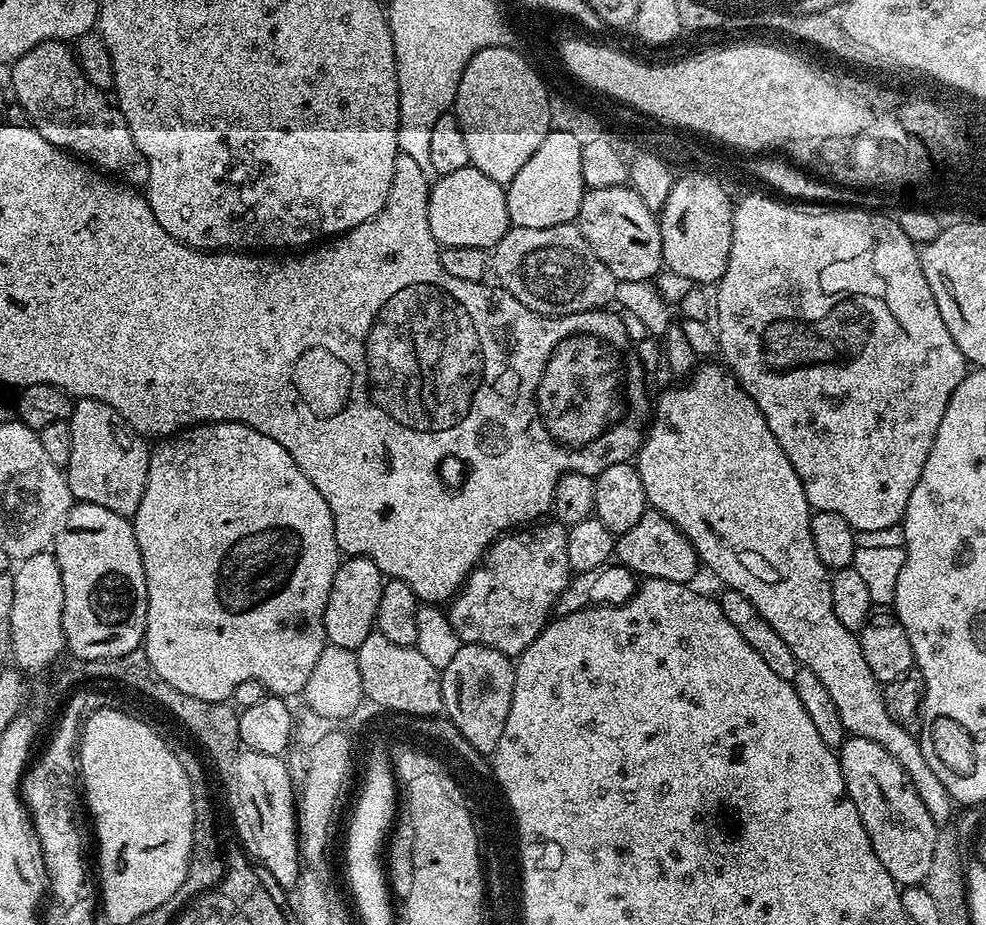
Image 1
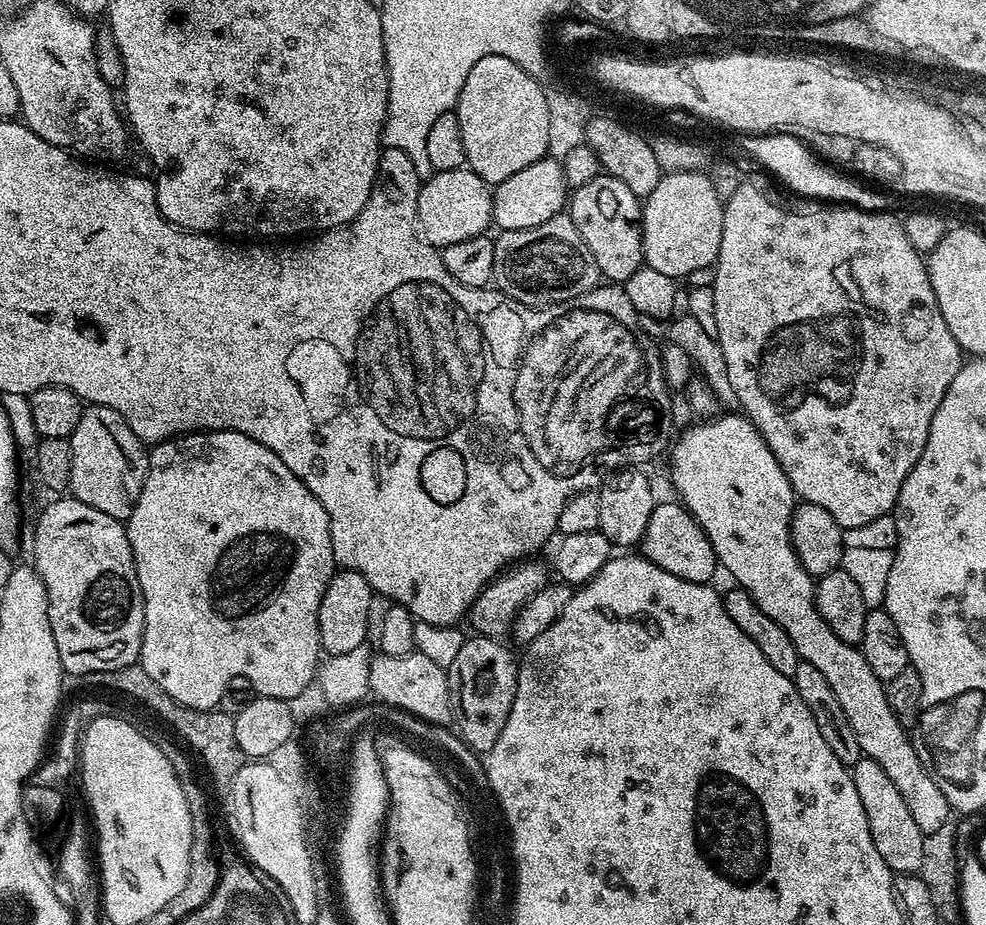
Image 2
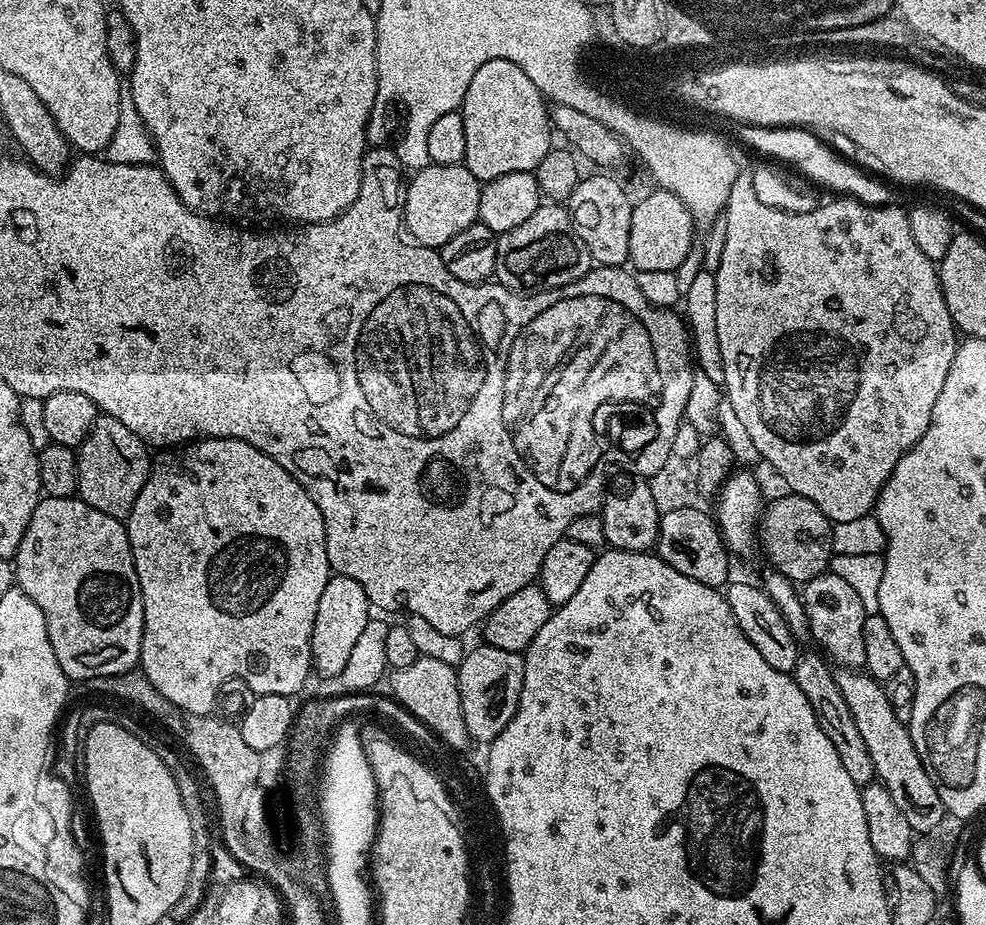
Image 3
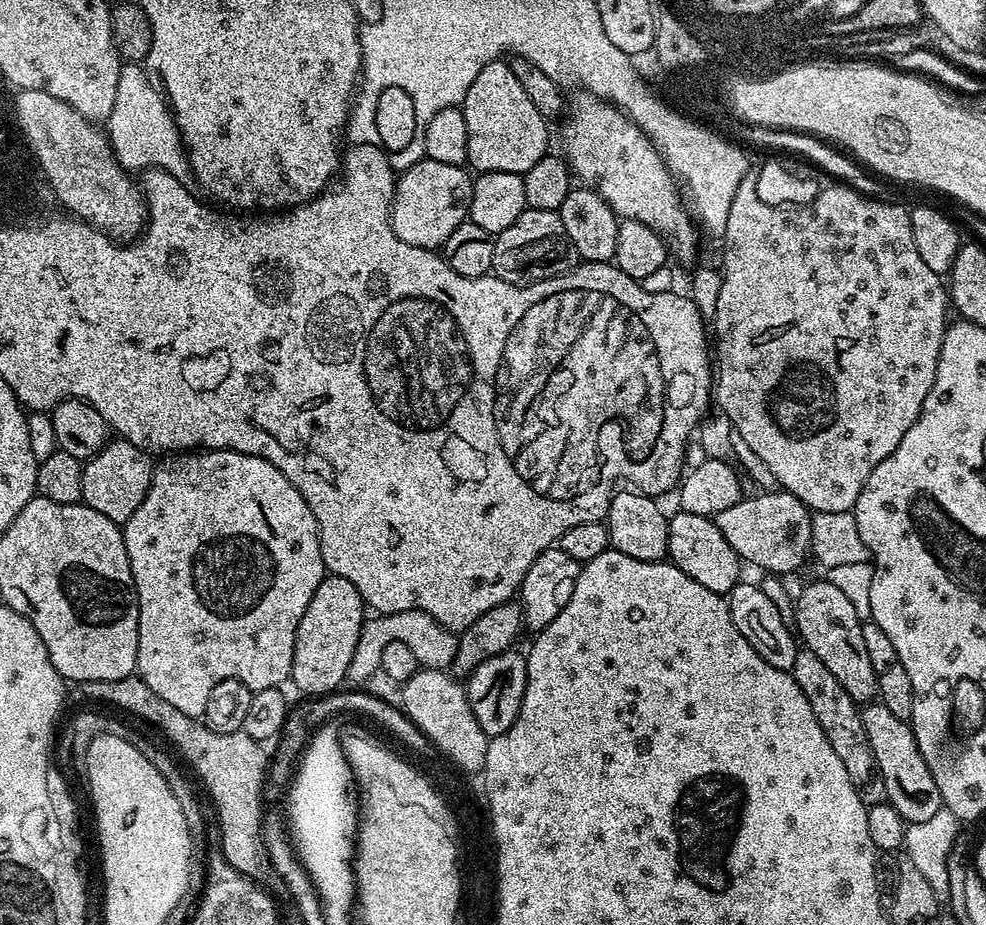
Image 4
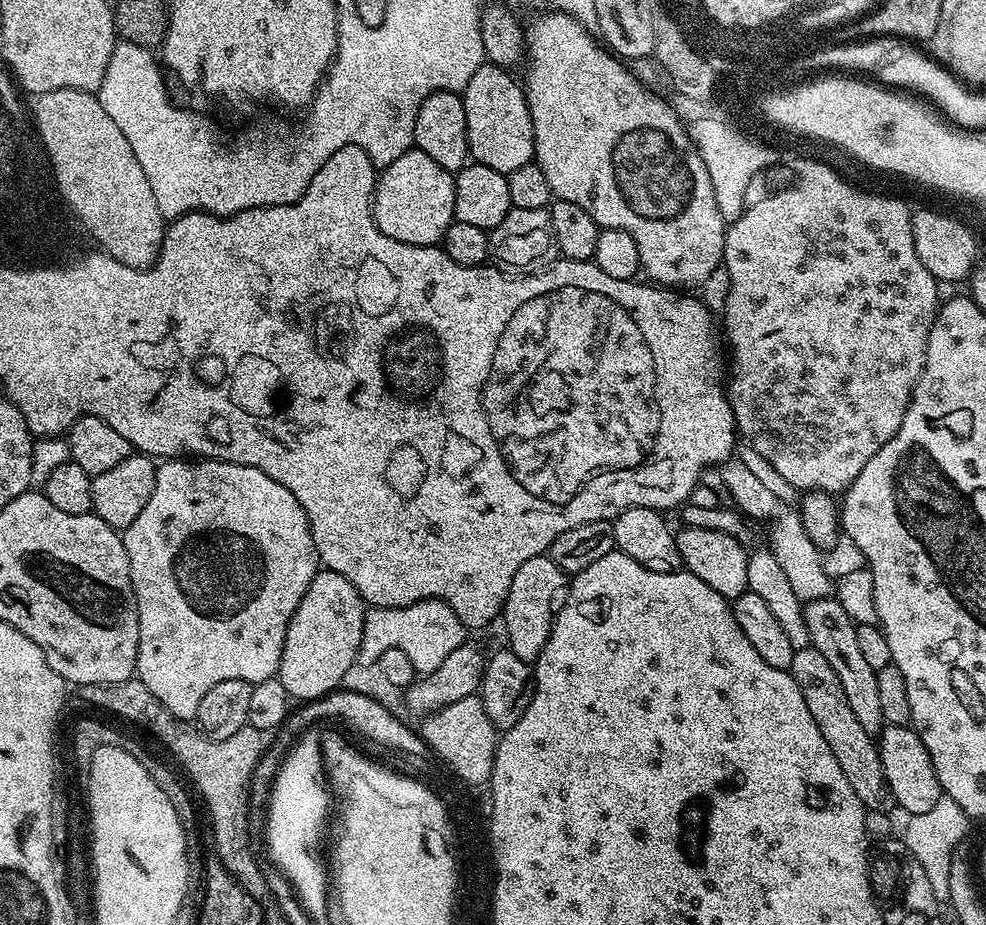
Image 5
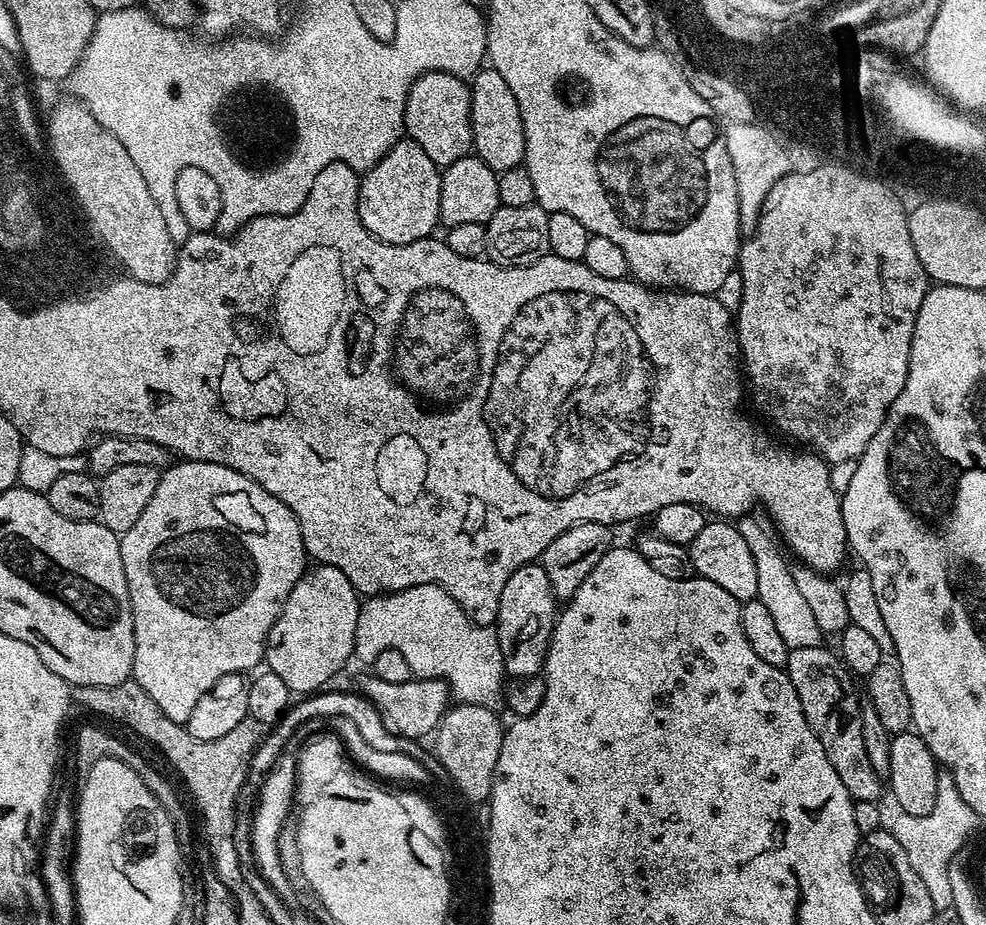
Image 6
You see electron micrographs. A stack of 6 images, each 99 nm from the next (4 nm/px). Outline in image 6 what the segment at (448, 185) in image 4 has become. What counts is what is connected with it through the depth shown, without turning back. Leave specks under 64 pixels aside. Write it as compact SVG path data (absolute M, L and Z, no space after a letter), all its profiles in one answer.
M401 138L373 168L363 173L356 193L362 226L387 244L409 244L429 239L440 224L438 202L442 194L441 169L422 151L418 142Z

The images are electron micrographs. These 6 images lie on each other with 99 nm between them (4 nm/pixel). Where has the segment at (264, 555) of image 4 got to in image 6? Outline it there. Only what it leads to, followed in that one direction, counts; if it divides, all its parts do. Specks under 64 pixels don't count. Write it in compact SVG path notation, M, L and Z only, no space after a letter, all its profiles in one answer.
M181 459L176 463L161 471L158 490L154 490L154 498L150 498L146 510L142 510L138 522L134 522L130 530L122 533L120 549L122 570L126 570L126 586L130 590L134 622L134 666L131 679L135 680L138 686L142 686L142 690L146 690L150 698L154 698L158 710L162 710L166 718L187 725L198 698L202 698L202 694L206 694L206 690L210 690L210 686L214 686L218 678L235 672L251 673L257 667L255 664L259 665L263 661L264 644L268 640L270 630L274 622L278 622L278 614L282 614L282 606L286 598L290 598L290 590L294 590L298 578L302 578L310 557L304 549L302 530L298 530L298 518L294 518L290 506L286 506L286 502L278 502L278 498L274 498L274 494L258 486L258 482L246 478L246 474L238 474L238 470L214 462Z

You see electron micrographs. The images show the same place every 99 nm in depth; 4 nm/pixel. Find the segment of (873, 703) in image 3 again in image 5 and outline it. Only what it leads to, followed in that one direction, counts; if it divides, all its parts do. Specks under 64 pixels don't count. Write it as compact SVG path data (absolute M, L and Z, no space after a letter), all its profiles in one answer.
M889 724L878 737L880 761L888 790L892 794L895 807L901 808L908 816L926 814L926 810L934 810L938 798L942 795L938 774L934 770L934 762L922 746L922 738L915 728L908 724Z

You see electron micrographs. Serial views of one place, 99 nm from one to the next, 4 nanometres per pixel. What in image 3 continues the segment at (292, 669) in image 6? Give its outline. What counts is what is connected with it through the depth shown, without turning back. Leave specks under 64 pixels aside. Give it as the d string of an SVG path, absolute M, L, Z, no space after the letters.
M329 575L326 590L322 590L322 598L318 602L318 614L314 614L312 666L317 677L340 677L342 669L350 659L352 647L357 644L362 630L366 630L369 619L370 605L366 598L366 590L362 590L362 586L354 582L354 578Z

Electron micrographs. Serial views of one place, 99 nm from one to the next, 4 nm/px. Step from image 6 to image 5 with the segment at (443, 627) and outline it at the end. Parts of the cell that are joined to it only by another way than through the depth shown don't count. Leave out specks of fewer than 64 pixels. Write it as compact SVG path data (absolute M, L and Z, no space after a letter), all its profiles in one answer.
M419 600L410 606L397 608L369 607L364 614L358 664L359 667L371 669L382 650L397 648L410 657L417 673L427 674L438 670L449 654L466 643L464 635L466 629L458 614L454 614L454 610L450 610L450 606L441 600Z

